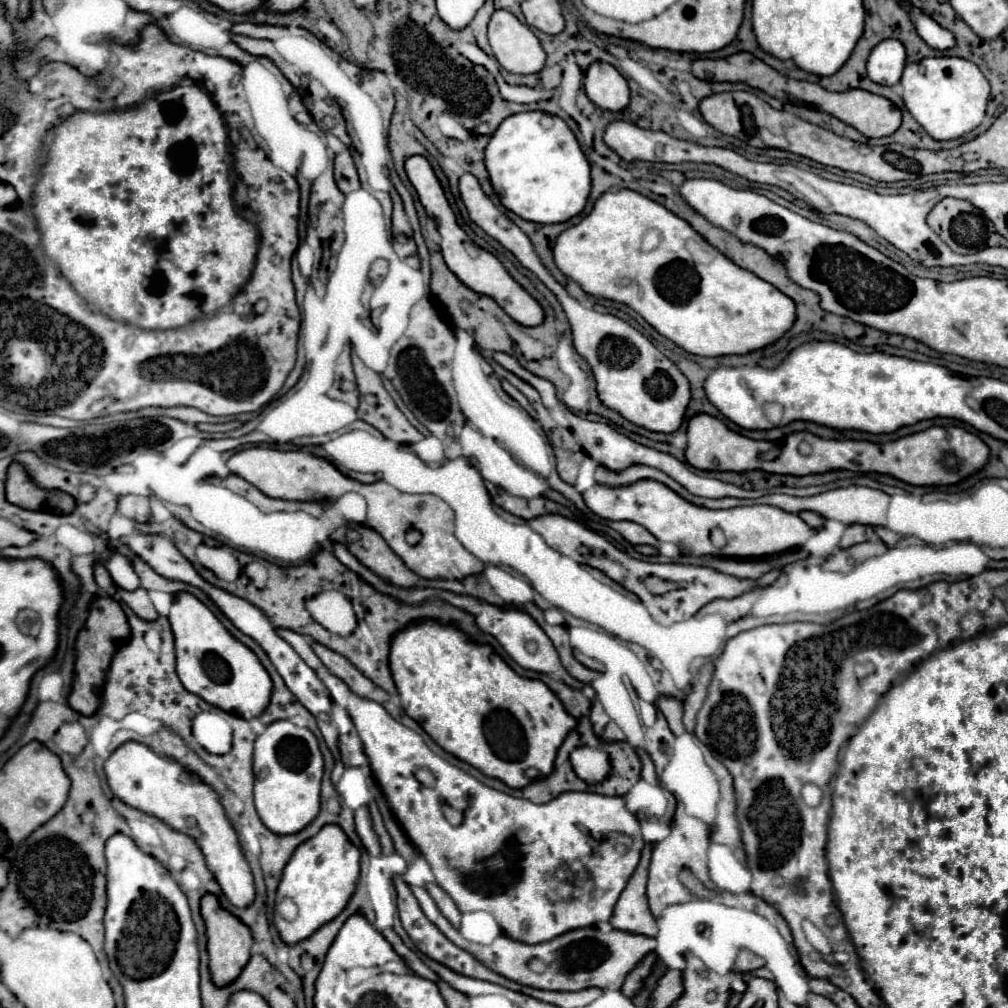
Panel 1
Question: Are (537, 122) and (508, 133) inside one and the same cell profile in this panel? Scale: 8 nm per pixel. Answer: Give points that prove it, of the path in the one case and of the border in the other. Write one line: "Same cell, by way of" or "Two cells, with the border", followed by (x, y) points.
Same cell, by way of (522, 133)

